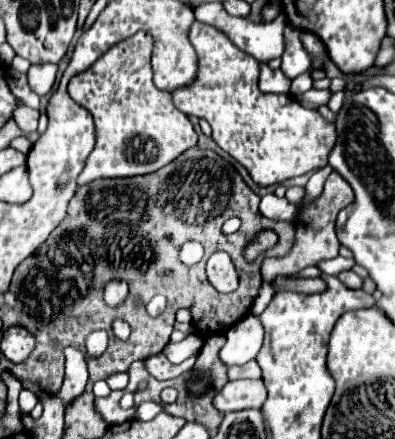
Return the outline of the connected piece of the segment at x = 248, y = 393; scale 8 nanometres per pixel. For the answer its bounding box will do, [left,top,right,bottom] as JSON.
[214,379,266,415]

